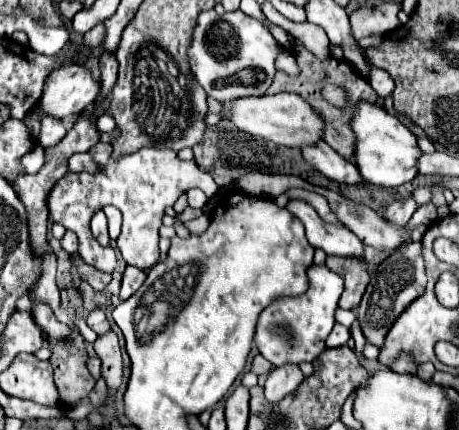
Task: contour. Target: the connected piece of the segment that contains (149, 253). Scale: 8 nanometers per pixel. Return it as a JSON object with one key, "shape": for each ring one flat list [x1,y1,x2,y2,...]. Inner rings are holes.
{"shape":[[102,142,92,147,89,152,94,161,103,166,101,171,97,173,83,171,75,175,67,173,65,177,61,177,51,189,51,193,47,195,47,209,49,209,49,217,55,223,61,223,65,229,71,229,77,233,79,255,87,257,83,261,107,273,111,273,115,267,115,253,113,249,105,249,99,243,95,243,89,229,89,221,93,213,99,211,99,207,115,205,121,211,122,228,116,240,119,251,123,253,123,259,129,265,149,271,159,259,157,243,159,243,159,227,161,227,165,209,173,205,179,199,179,195,191,187,199,187,201,191,205,191,209,199,215,197,219,191,217,183,207,171,199,169,195,161,181,161,177,153,171,149,157,149,157,147,141,149,119,161,111,157,112,146]]}

